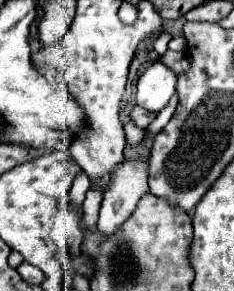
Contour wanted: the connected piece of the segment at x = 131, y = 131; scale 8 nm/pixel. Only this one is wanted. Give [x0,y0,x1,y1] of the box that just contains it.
[124,122,146,147]

